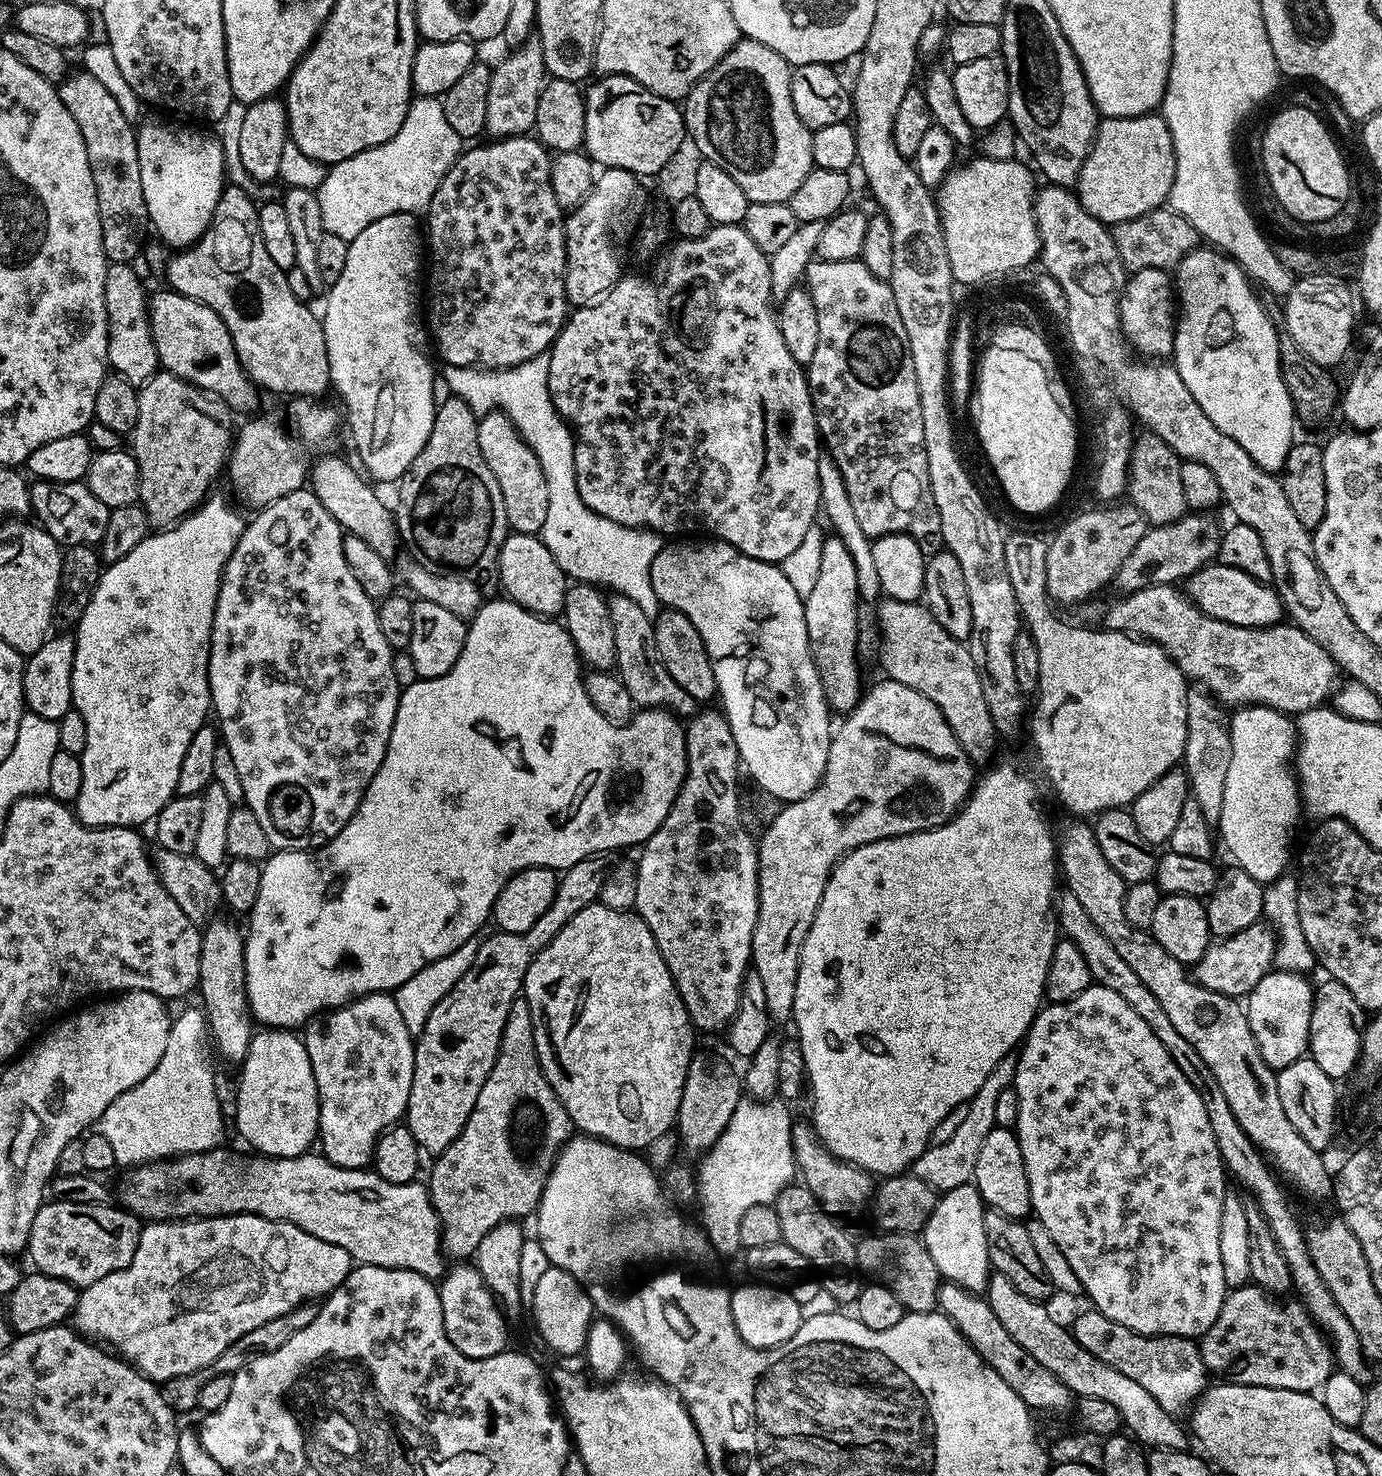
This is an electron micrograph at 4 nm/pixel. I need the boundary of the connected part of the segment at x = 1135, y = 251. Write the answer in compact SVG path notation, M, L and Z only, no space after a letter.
M1171 207L1155 208L1153 212L1130 218L1111 229L1112 237L1118 248L1125 269L1129 273L1143 268L1163 268L1172 270L1185 256L1190 255L1198 246L1198 233L1186 218L1182 218Z

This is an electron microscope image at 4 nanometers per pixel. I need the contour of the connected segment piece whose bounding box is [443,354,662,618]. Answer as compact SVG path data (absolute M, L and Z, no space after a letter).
M547 355L534 356L513 368L448 366L443 370L448 379L449 393L461 396L478 414L503 410L535 450L548 483L546 522L538 535L544 541L546 550L554 554L554 562L558 562L565 577L582 584L606 584L613 593L630 598L630 602L638 602L642 614L653 618L659 616L662 605L652 585L652 563L660 553L661 537L655 531L627 528L624 524L599 516L582 502L576 489L574 437L568 421L554 406L548 389Z

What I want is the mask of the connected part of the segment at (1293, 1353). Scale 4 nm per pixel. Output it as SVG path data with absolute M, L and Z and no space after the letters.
M1255 1286L1229 1291L1214 1326L1199 1337L1202 1362L1225 1384L1319 1393L1334 1371L1332 1345L1299 1299L1285 1304Z

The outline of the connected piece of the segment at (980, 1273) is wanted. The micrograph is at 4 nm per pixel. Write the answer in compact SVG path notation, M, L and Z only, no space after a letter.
M969 1182L945 1191L922 1230L922 1239L943 1279L980 1292L987 1287L990 1275L985 1240L986 1206L975 1183Z

